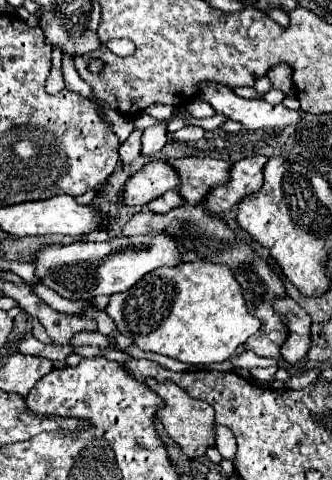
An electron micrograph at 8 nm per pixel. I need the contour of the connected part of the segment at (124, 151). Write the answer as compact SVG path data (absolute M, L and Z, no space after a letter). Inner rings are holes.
M133 129L133 133L127 137L125 143L121 143L119 147L119 155L123 163L133 163L139 157L139 149L141 149L141 129Z

